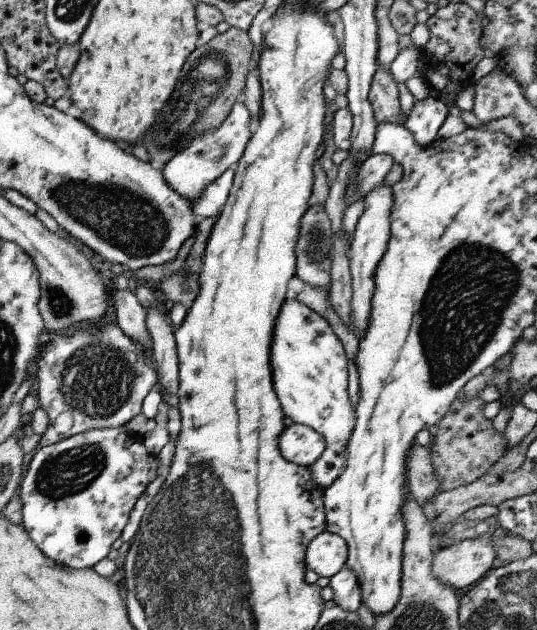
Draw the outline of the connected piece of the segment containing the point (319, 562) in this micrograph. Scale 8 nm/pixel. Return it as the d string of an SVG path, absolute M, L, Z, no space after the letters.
M323 529L315 538L308 542L304 552L306 568L317 576L333 577L343 568L346 559L346 544L338 534Z

